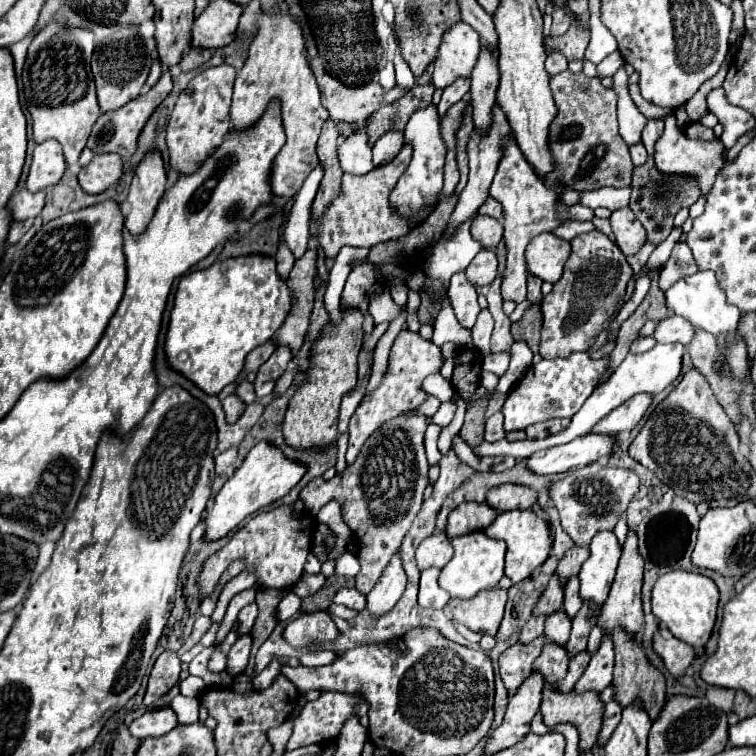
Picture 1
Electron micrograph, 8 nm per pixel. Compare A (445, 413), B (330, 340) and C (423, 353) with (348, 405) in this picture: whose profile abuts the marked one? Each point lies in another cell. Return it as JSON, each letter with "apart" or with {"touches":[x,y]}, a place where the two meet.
{"A":"apart","B":{"touches":[339,408]},"C":{"touches":[353,413]}}

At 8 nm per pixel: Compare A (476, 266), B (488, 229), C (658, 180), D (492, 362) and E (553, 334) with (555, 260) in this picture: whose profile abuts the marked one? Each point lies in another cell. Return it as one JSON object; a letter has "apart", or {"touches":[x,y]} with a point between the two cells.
{"A":"apart","B":"apart","C":"apart","D":"apart","E":{"touches":[564,263]}}

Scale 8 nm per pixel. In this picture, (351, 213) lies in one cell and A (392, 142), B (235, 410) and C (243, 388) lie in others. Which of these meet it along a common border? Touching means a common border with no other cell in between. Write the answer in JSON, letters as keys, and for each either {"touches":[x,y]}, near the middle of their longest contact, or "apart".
{"A":{"touches":[390,160]},"B":"apart","C":"apart"}

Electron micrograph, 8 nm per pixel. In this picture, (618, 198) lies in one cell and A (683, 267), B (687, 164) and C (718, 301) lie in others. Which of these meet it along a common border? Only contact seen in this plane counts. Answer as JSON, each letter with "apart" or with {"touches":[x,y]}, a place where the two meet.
{"A":"apart","B":"apart","C":"apart"}

